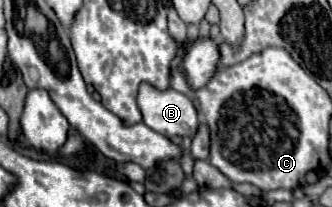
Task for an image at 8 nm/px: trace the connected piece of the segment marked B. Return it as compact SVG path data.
M147 83L141 85L137 103L143 113L143 123L165 137L195 137L199 117L193 101L175 89L157 91Z

